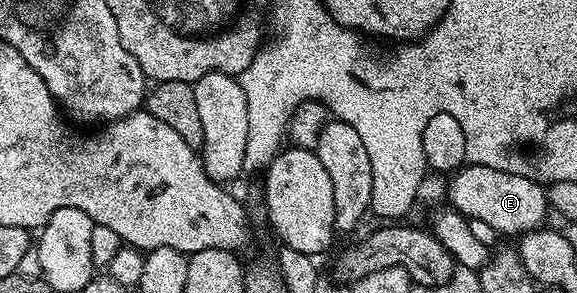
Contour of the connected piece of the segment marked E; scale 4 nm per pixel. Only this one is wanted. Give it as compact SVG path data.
M467 163L450 178L445 197L456 213L468 219L481 219L489 223L497 235L532 233L546 222L543 220L549 214L549 206L546 188L534 176L527 176L506 169Z

